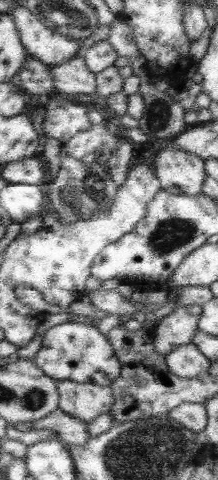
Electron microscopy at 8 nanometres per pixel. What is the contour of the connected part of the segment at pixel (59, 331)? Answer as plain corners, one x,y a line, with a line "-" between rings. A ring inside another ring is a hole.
74,320
50,327
42,335
42,346
33,358
48,376
56,380
111,386
122,372
122,363
109,338
96,325

